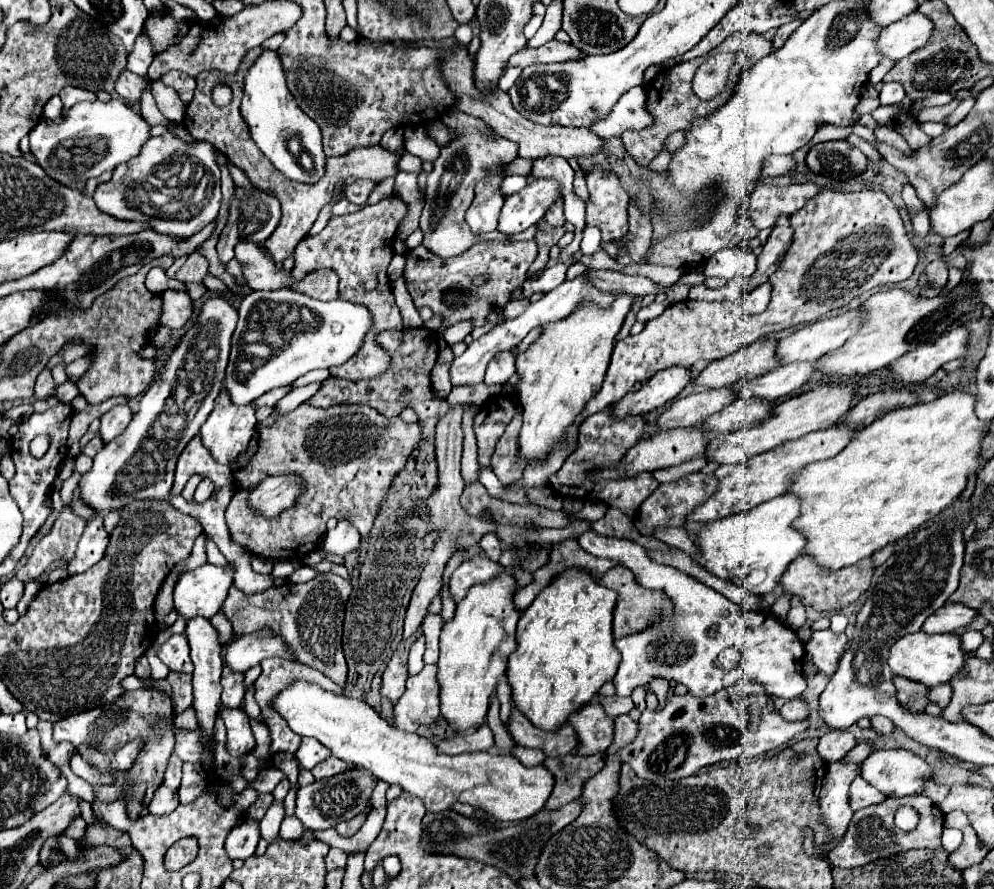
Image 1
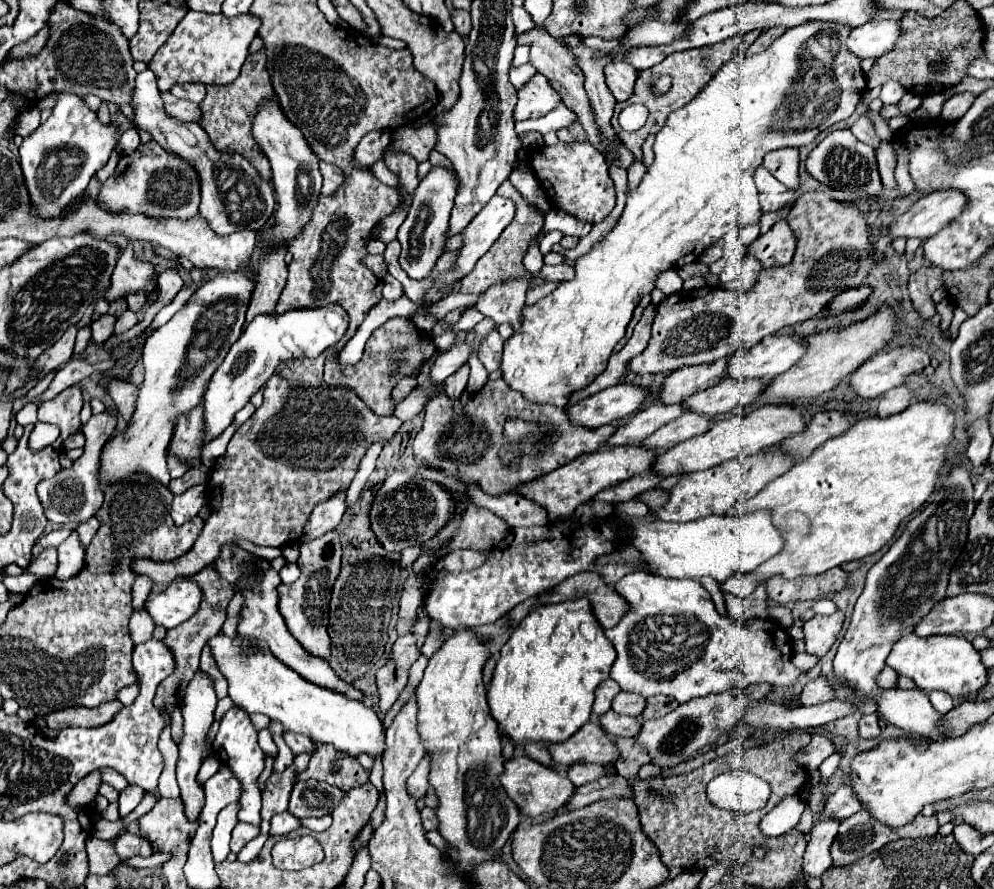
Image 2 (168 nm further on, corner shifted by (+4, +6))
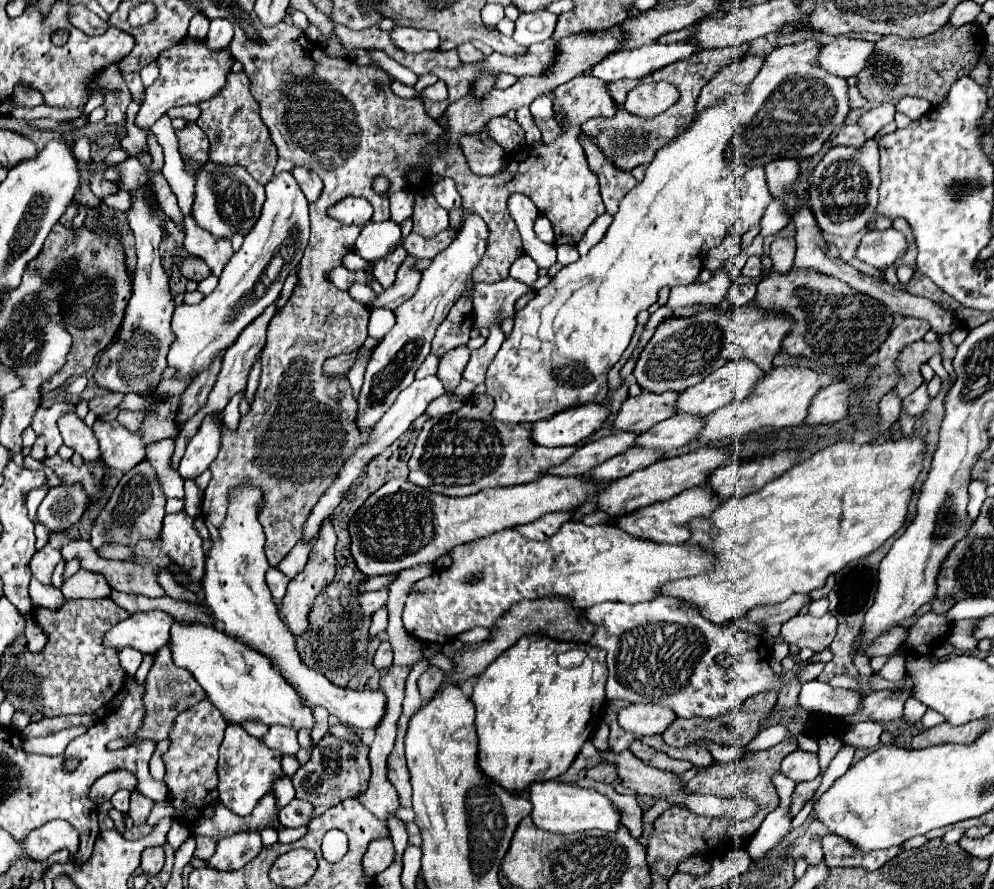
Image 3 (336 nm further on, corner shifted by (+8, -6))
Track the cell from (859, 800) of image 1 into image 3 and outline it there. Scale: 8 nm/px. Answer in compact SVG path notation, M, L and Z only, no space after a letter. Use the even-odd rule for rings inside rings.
M814 820L812 824L810 824L810 828L806 830L806 834L802 836L802 838L798 838L796 842L794 842L794 846L792 848L788 848L788 858L794 858L794 860L798 860L798 858L806 858L808 860L808 864L818 864L820 860L822 860L822 846L820 846L820 840L822 840L822 836L826 836L828 832L826 832L826 828L822 828L822 824L818 824L818 820Z

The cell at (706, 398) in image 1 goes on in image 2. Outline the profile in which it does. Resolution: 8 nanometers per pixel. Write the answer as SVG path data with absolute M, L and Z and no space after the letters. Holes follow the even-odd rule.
M654 404L638 414L632 416L632 420L626 426L620 426L614 436L606 440L606 446L638 446L646 436L656 432L660 426L668 424L670 420L682 416L682 404L662 406Z

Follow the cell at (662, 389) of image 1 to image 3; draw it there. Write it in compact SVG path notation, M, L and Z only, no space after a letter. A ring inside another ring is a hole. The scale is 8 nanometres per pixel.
M604 404L576 406L558 416L534 422L532 438L540 446L574 446L598 432L608 420L608 414Z

